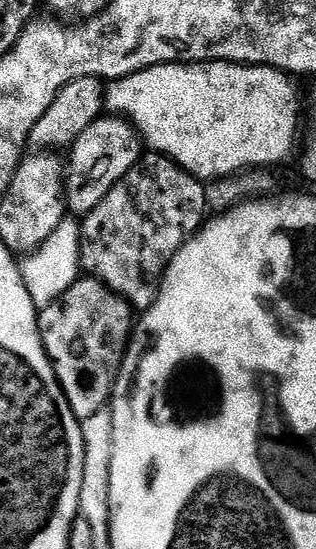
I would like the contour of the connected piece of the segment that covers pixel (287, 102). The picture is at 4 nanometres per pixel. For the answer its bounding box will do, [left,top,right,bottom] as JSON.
[105,61,299,183]

